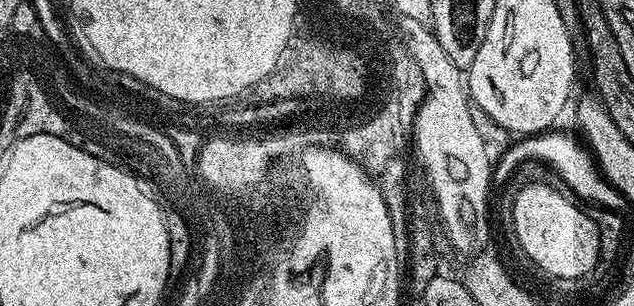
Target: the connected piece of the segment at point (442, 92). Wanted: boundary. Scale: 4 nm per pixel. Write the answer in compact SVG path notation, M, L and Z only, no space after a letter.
M402 16L399 29L411 46L416 71L421 72L425 80L424 100L416 112L416 120L412 122L411 136L417 139L417 156L425 167L445 236L455 248L484 249L488 242L485 215L491 209L491 152L471 122L468 109L471 97L463 69L447 58L432 27L415 18Z

